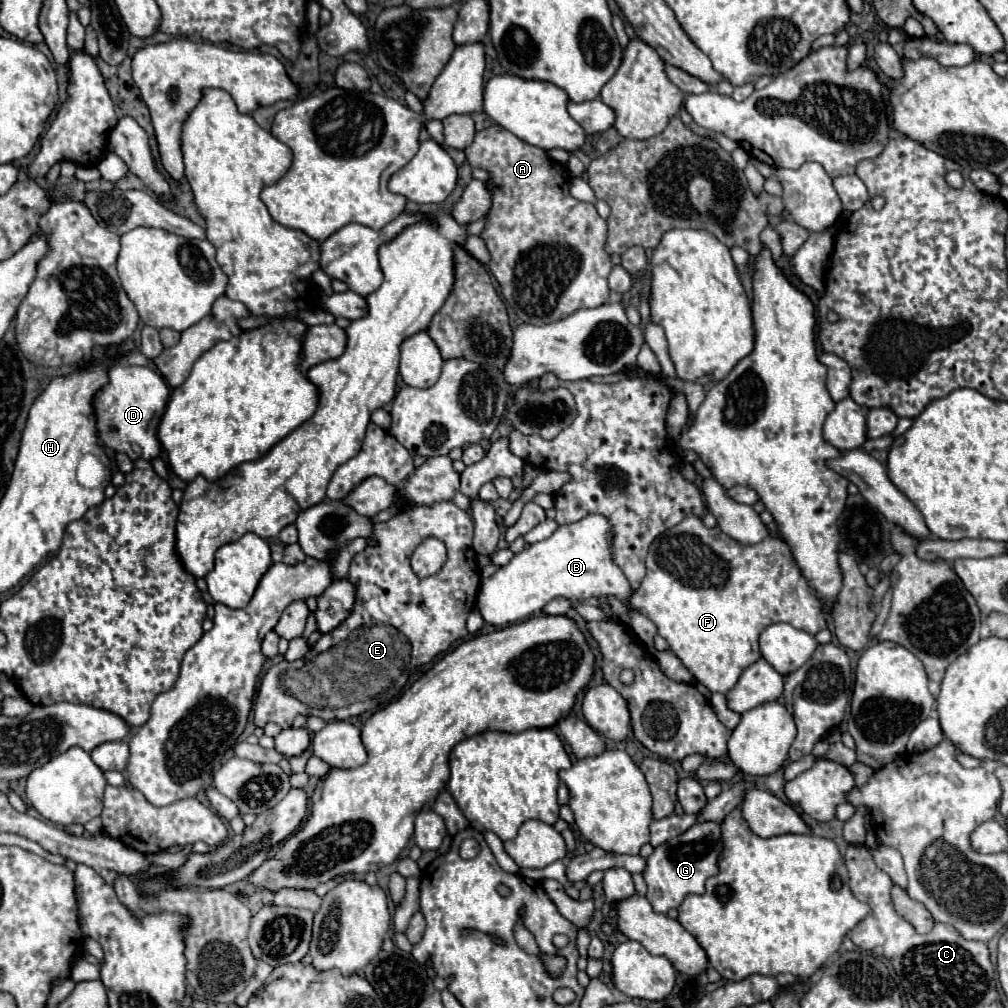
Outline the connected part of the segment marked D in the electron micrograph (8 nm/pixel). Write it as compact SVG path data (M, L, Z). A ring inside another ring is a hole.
M114 364L108 372L108 378L110 382L94 398L100 444L112 448L114 452L128 452L132 460L138 458L134 446L142 448L144 460L158 458L162 446L158 442L156 432L168 404L170 386L162 378L162 374L158 374L148 366Z

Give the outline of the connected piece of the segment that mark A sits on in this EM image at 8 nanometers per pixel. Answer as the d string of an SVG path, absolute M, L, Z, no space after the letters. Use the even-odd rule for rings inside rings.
M500 124L480 130L464 152L472 168L482 168L490 176L486 188L492 196L492 206L480 238L486 242L492 256L488 268L498 280L504 300L514 308L518 318L526 324L548 324L580 308L602 306L610 296L608 274L612 268L612 260L604 252L606 220L598 216L594 204L580 202L568 192L568 170L560 162L554 162L546 150L522 142Z

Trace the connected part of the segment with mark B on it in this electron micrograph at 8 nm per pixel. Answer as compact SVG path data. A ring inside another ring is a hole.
M590 514L590 516L582 518L580 522L558 526L558 530L550 538L530 544L528 546L530 550L524 548L522 552L514 554L514 560L510 560L510 564L498 568L496 574L482 580L482 586L478 592L478 610L484 618L484 622L494 624L494 626L516 624L520 620L526 620L530 614L538 614L556 596L586 600L586 598L600 598L600 596L612 594L612 596L620 598L622 602L626 602L626 598L630 598L632 590L630 590L630 584L626 582L626 576L622 574L622 570L618 570L618 566L614 566L614 562L610 558L608 540L610 540L610 526L608 526L606 518L602 518L598 514Z

